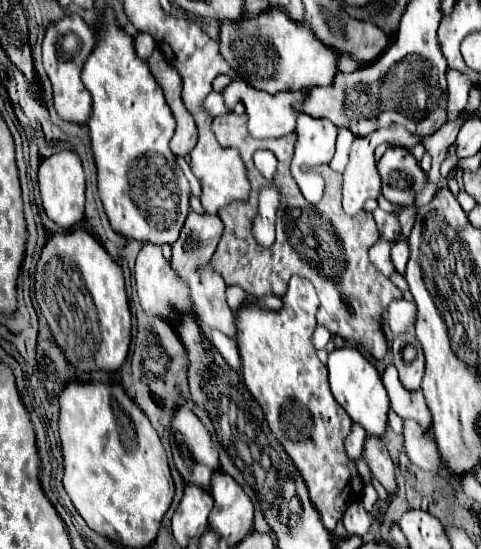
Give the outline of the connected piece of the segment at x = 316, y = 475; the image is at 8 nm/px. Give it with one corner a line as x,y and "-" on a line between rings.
295,275
289,280
282,300
284,305
279,312
245,304
235,316
243,382
253,398
257,398
271,432
301,472
325,528
333,532
345,508
361,498
363,490
355,460
345,452
345,438
351,432
353,420
331,396
327,366
315,354
313,332
319,306
315,288
307,279

